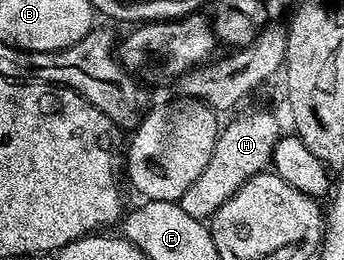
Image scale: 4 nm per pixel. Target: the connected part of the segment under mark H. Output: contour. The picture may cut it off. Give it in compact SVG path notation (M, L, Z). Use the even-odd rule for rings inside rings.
M258 108L255 112L246 112L235 120L230 120L221 125L216 139L210 145L210 157L200 170L200 178L184 190L181 198L181 206L189 217L203 222L209 221L210 217L220 210L230 198L251 176L267 171L271 167L274 147L284 135L284 129L278 125L278 120L266 108Z

